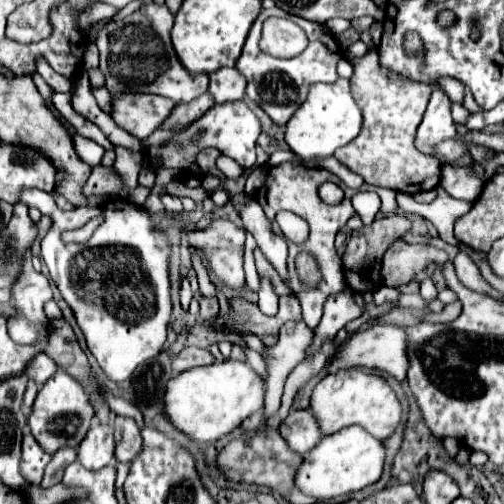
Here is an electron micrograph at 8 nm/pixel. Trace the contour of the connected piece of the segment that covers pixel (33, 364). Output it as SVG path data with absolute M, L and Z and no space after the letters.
M38 353L38 355L32 357L32 361L28 363L28 367L26 367L24 373L28 375L28 379L36 381L36 385L40 387L40 385L44 385L44 381L50 379L56 371L58 371L58 367L54 365L54 361L50 361L50 357L46 357L44 353Z

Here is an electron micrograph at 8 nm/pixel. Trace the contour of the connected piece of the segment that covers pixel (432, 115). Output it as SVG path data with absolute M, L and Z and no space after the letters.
M438 85L438 89L432 89L428 109L414 137L414 145L420 153L436 157L440 163L444 163L444 157L438 157L436 153L436 145L452 139L454 135L456 135L456 125L450 115L450 99Z

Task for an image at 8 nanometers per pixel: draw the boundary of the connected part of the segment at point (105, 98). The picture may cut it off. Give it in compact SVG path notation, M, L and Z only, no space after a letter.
M90 87L90 89L92 89L92 95L96 97L100 109L110 113L110 93L106 91L106 87Z

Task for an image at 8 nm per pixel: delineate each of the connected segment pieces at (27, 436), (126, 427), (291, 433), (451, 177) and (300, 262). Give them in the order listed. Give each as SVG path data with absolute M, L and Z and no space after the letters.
M24 433L24 441L22 441L22 477L26 479L26 483L38 487L42 481L42 473L46 463L50 461L50 455L36 445L32 433Z
M130 417L114 419L114 441L116 441L116 459L122 463L132 463L138 451L142 449L140 429Z
M290 411L278 431L286 439L288 447L298 455L306 455L320 441L320 429L310 411Z
M442 165L440 183L448 195L455 199L474 201L482 191L482 179L474 173L474 165Z
M306 253L298 255L298 259L296 259L296 269L298 269L298 273L300 273L302 283L306 283L306 285L316 285L318 279L322 277L320 273L318 273L316 261L314 261L310 255L306 255Z

